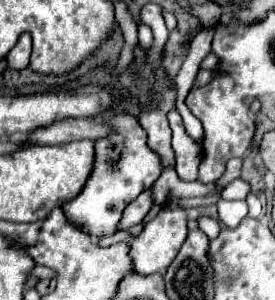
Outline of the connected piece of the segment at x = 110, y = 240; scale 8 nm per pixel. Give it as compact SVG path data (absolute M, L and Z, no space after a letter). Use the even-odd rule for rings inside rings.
M123 230L117 232L117 234L113 234L113 236L107 236L107 238L93 238L93 242L99 244L99 246L111 246L111 244L121 242L121 240L131 240L131 238L129 238L129 234L123 232Z

